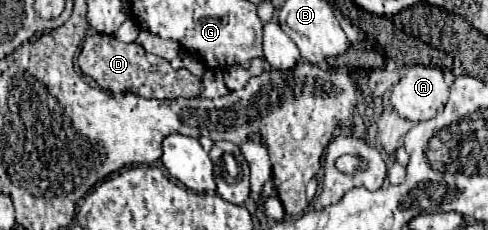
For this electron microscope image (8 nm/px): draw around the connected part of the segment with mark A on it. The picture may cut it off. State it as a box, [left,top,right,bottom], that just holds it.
[390,67,450,123]

